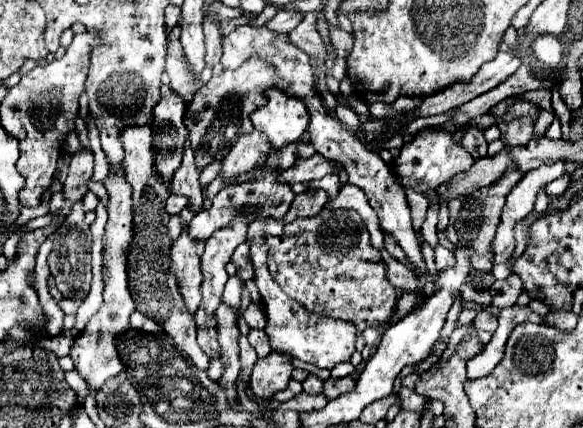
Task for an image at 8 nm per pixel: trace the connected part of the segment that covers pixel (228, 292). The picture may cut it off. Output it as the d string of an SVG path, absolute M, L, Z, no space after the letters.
M238 275L230 277L228 283L226 283L226 289L224 289L222 303L234 311L236 321L240 317L240 293L242 293L242 281L240 281L240 277Z

